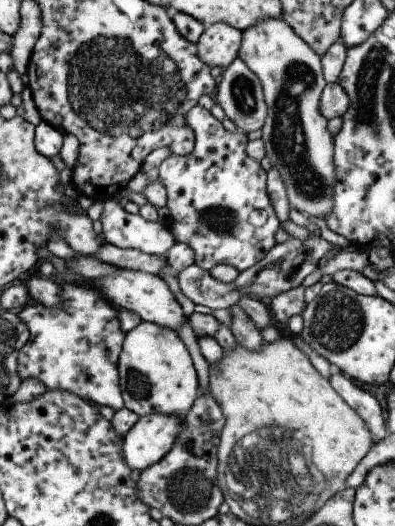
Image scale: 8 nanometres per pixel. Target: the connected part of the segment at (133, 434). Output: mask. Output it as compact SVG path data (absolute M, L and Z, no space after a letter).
M148 414L123 437L123 458L135 470L145 470L158 463L176 443L183 419L166 414Z

